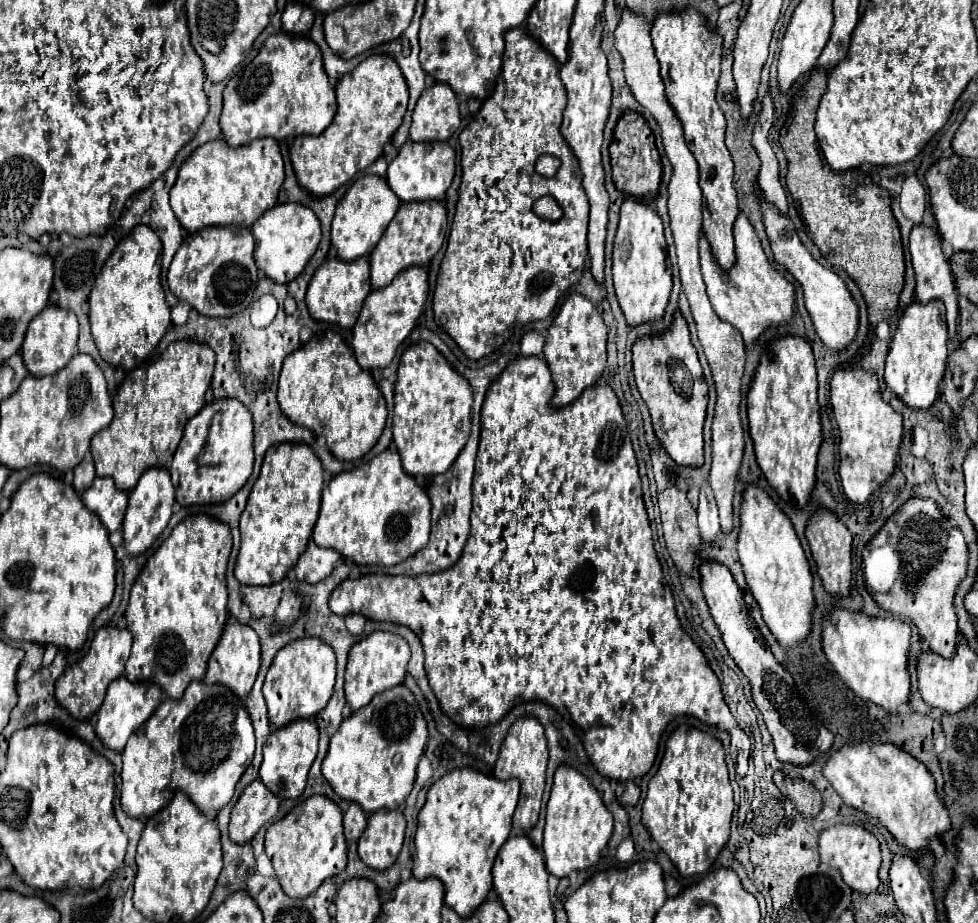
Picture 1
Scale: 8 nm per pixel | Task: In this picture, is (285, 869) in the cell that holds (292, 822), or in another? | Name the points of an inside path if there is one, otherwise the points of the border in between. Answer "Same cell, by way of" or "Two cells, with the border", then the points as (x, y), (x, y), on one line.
Same cell, by way of (290, 846)

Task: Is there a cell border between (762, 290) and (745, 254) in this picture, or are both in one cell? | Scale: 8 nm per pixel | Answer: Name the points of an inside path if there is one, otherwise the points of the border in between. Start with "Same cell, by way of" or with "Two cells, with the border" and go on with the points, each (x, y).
Same cell, by way of (753, 282)

